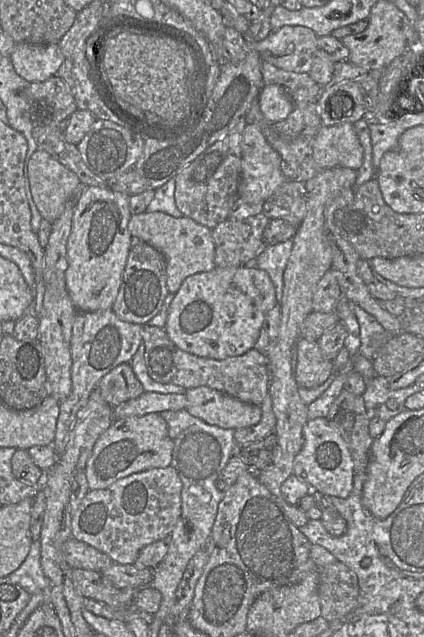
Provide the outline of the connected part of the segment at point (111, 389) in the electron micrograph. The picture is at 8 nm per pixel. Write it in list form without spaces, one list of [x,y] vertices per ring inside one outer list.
[[[122,363],[99,382],[102,397],[113,408],[146,392],[134,373],[131,363]]]

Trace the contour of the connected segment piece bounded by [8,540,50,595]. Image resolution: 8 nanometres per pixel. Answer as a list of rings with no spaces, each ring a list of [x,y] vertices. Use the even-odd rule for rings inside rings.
[[[39,540],[32,543],[24,562],[8,578],[30,595],[48,593],[50,582],[41,567],[41,544]]]

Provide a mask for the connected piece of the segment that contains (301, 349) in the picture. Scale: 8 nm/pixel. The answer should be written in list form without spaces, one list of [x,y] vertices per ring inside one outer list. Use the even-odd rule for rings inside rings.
[[[301,338],[297,344],[297,386],[312,389],[322,385],[333,373],[333,361],[324,357],[318,341]]]

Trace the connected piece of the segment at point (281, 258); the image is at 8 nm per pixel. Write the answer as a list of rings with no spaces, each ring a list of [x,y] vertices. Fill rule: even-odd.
[[[293,240],[269,245],[255,259],[259,269],[266,271],[276,289],[278,304],[281,303],[283,292],[283,276],[293,248]]]

